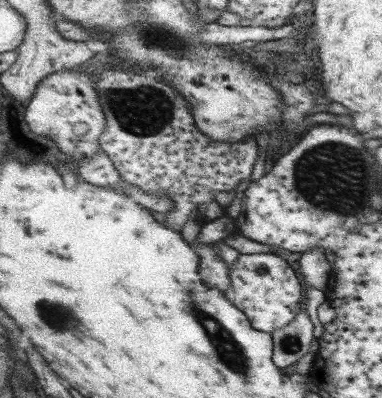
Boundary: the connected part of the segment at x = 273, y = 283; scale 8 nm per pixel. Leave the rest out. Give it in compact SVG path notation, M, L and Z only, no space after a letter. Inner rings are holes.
M271 252L242 255L238 263L232 267L232 295L228 295L232 302L247 312L254 327L260 331L272 333L280 326L288 324L294 316L305 308L305 290L300 284L294 269L287 260Z

